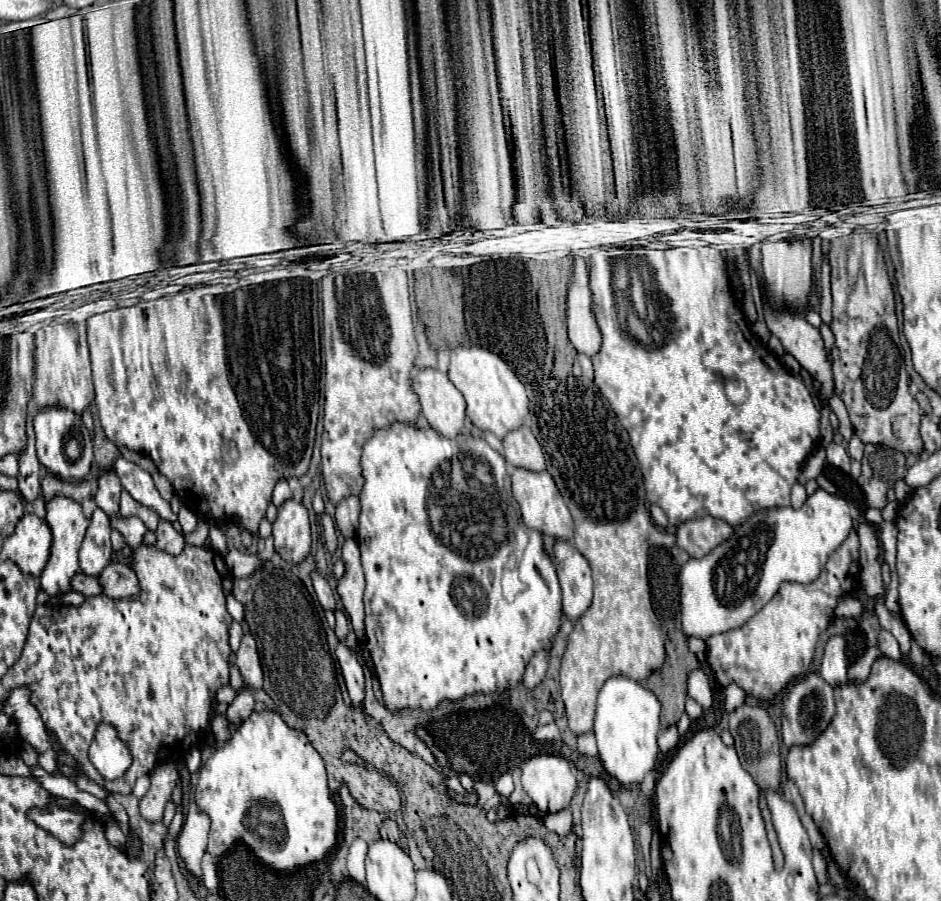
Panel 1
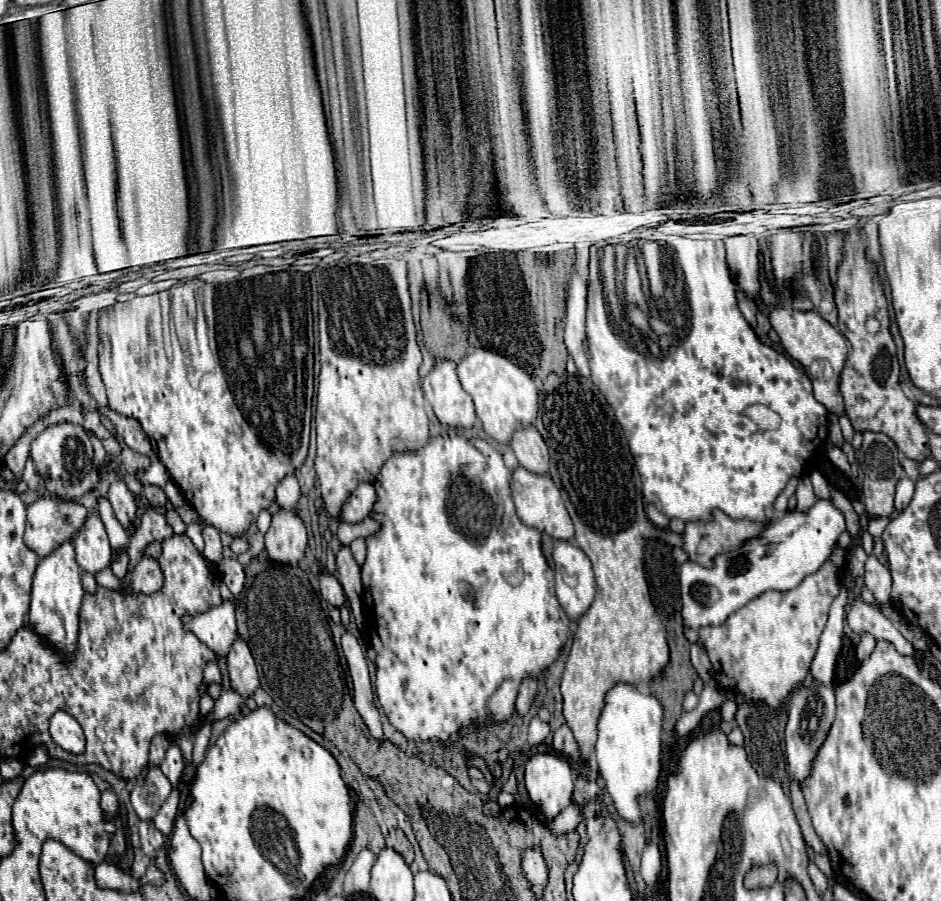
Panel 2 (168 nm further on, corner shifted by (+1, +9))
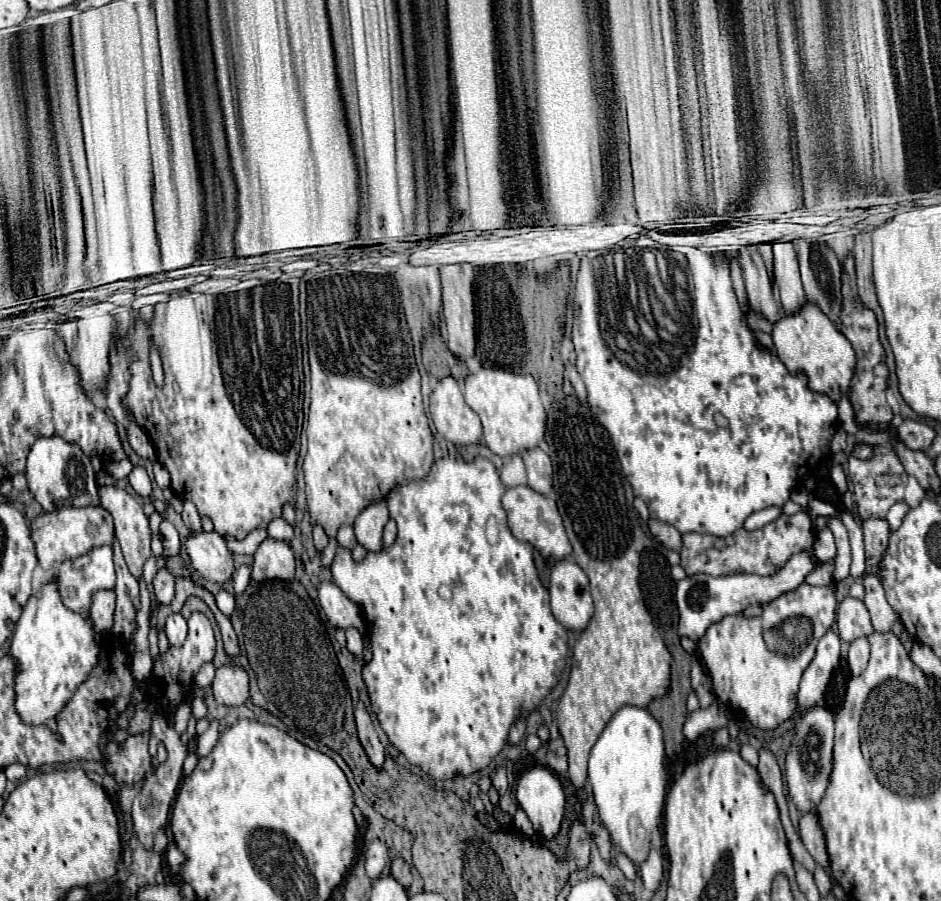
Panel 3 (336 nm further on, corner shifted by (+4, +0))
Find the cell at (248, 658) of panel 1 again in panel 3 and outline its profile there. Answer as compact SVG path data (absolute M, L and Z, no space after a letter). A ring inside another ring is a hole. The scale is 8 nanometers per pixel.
M225 665L217 669L211 689L219 705L239 707L249 699L249 677L245 669L237 665Z

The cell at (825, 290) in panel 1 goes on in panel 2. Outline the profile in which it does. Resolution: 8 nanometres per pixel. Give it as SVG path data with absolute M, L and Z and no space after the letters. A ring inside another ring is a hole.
M840 232L826 234L826 254L828 254L828 276L836 276L838 262L842 260L842 234Z

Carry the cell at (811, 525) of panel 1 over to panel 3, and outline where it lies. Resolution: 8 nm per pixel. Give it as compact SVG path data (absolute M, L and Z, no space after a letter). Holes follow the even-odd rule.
M829 529L817 531L817 539L813 545L813 551L803 551L793 555L787 565L783 569L779 569L775 575L771 577L761 577L761 575L749 575L749 573L735 573L735 575L725 575L725 577L711 577L711 575L691 575L685 577L681 581L677 581L677 609L679 609L679 635L681 637L689 637L693 641L699 641L699 637L703 637L703 633L717 621L721 621L727 615L737 615L741 613L747 605L753 603L769 603L773 599L777 599L779 595L797 589L805 575L809 571L815 569L815 563L811 561L811 557L817 557L821 563L833 561L835 559L835 541L833 541L833 533Z

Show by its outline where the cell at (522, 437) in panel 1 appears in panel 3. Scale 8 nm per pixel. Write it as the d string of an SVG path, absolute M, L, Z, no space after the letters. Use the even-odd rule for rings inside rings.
M535 447L523 451L521 457L527 467L527 485L537 493L549 495L553 491L553 469L551 469L549 455L543 449Z

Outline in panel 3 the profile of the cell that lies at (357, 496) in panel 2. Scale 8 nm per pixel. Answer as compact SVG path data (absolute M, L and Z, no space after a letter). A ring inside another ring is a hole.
M385 501L371 503L357 519L355 519L355 535L357 541L367 551L381 551L383 549L383 529L389 521L389 511Z

